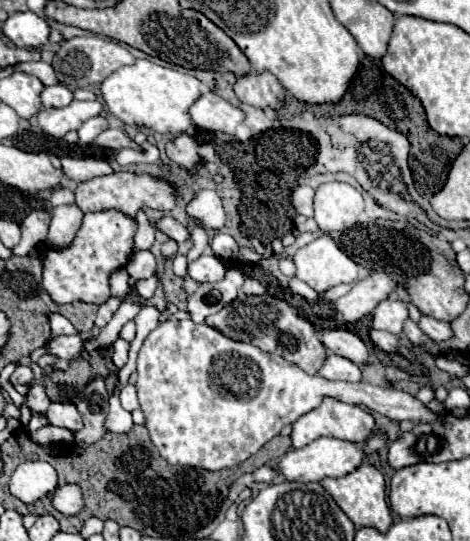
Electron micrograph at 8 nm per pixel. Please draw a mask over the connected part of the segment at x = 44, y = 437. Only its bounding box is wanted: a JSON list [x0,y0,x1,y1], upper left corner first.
[29,426,73,444]

